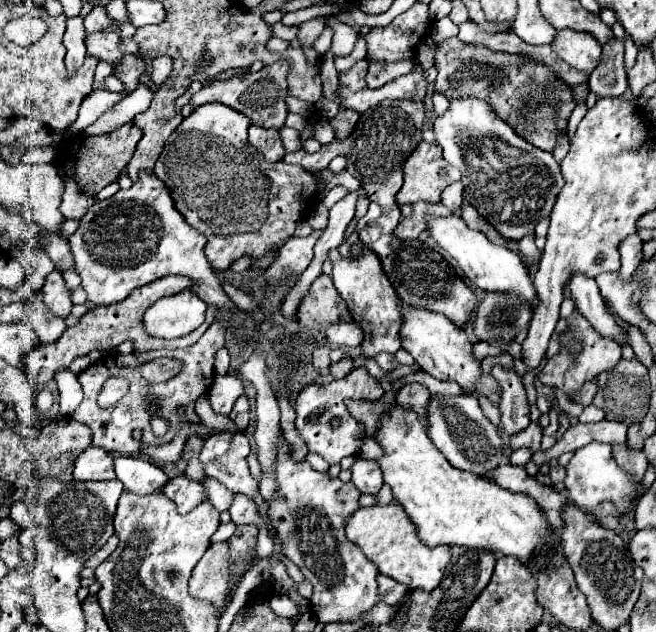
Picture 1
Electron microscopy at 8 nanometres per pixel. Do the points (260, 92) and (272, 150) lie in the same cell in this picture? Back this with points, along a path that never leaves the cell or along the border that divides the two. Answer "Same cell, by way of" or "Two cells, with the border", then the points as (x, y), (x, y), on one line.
Two cells, with the border (250, 123), (252, 125), (257, 125), (258, 127), (279, 130)

